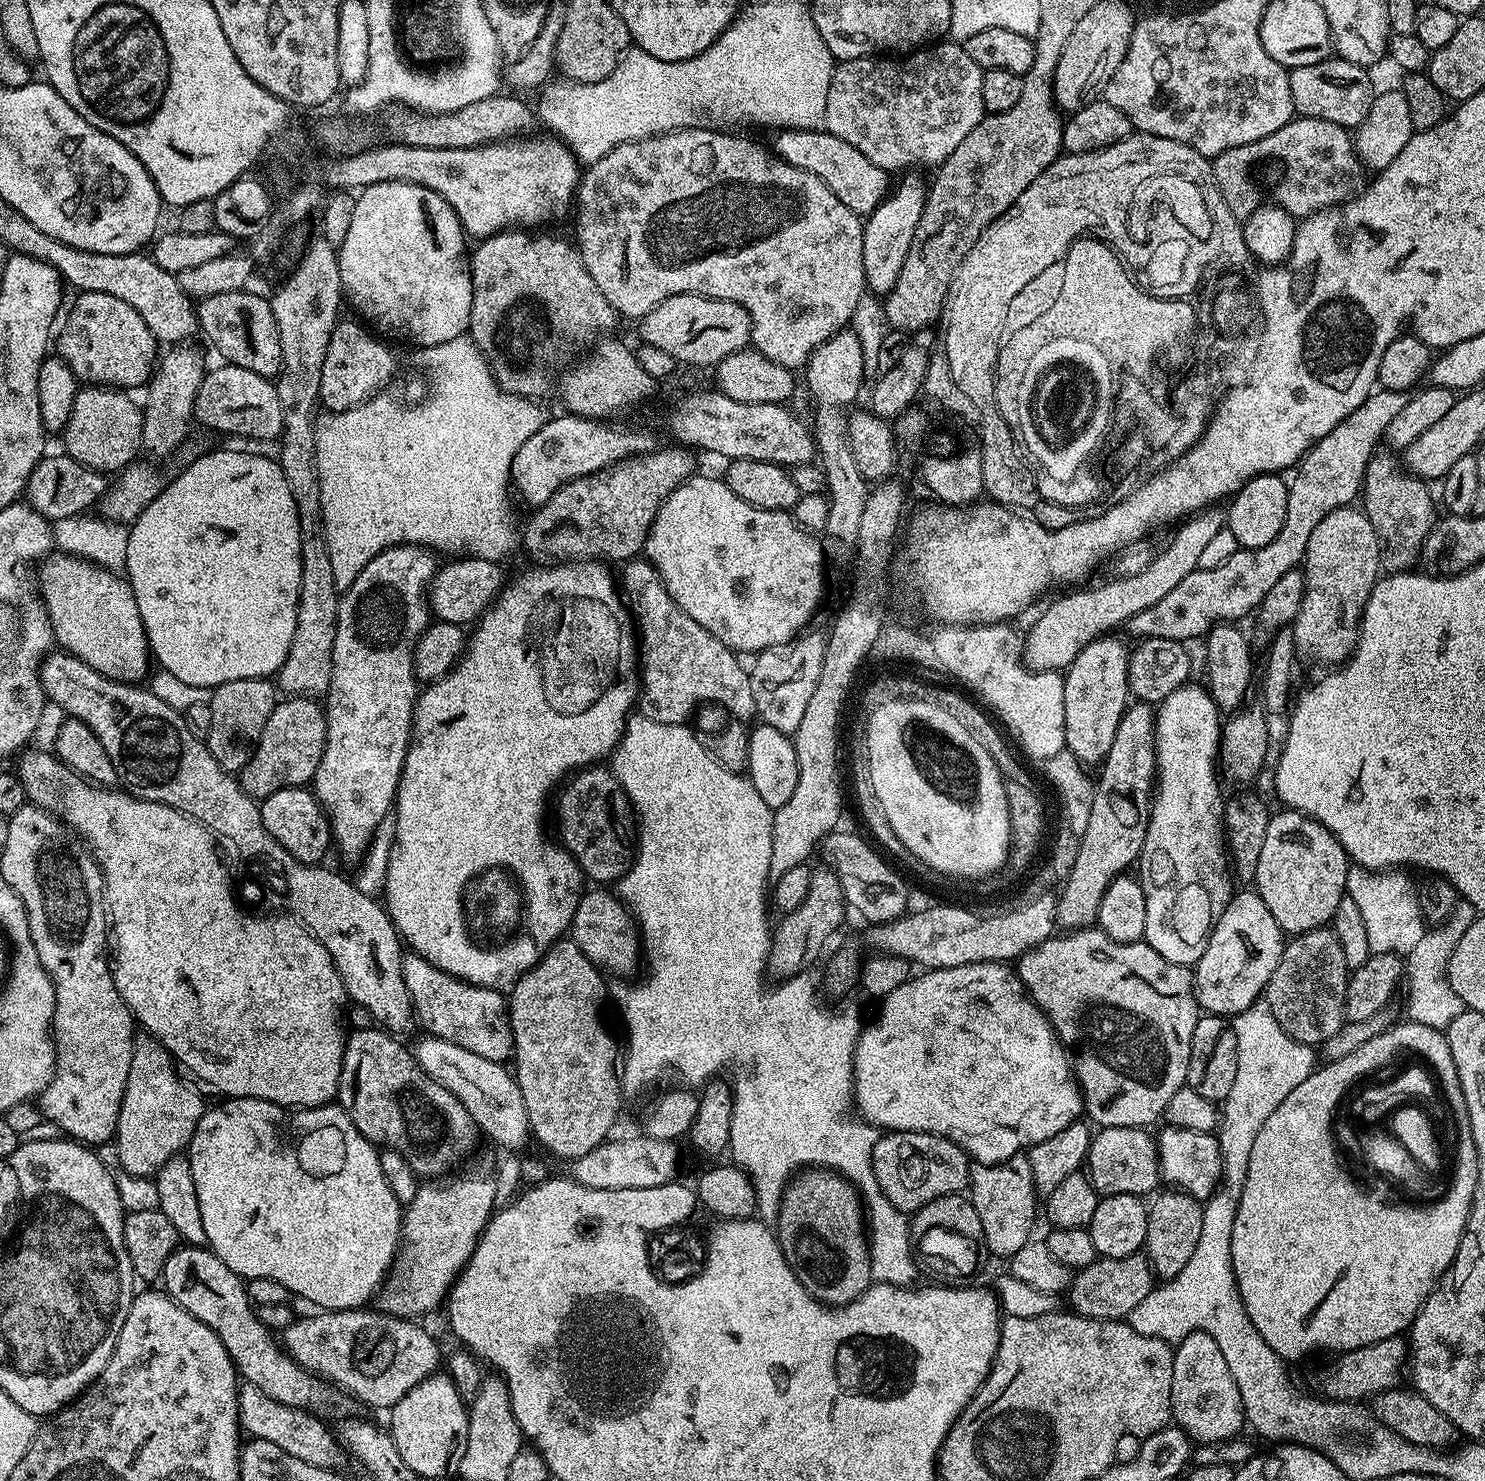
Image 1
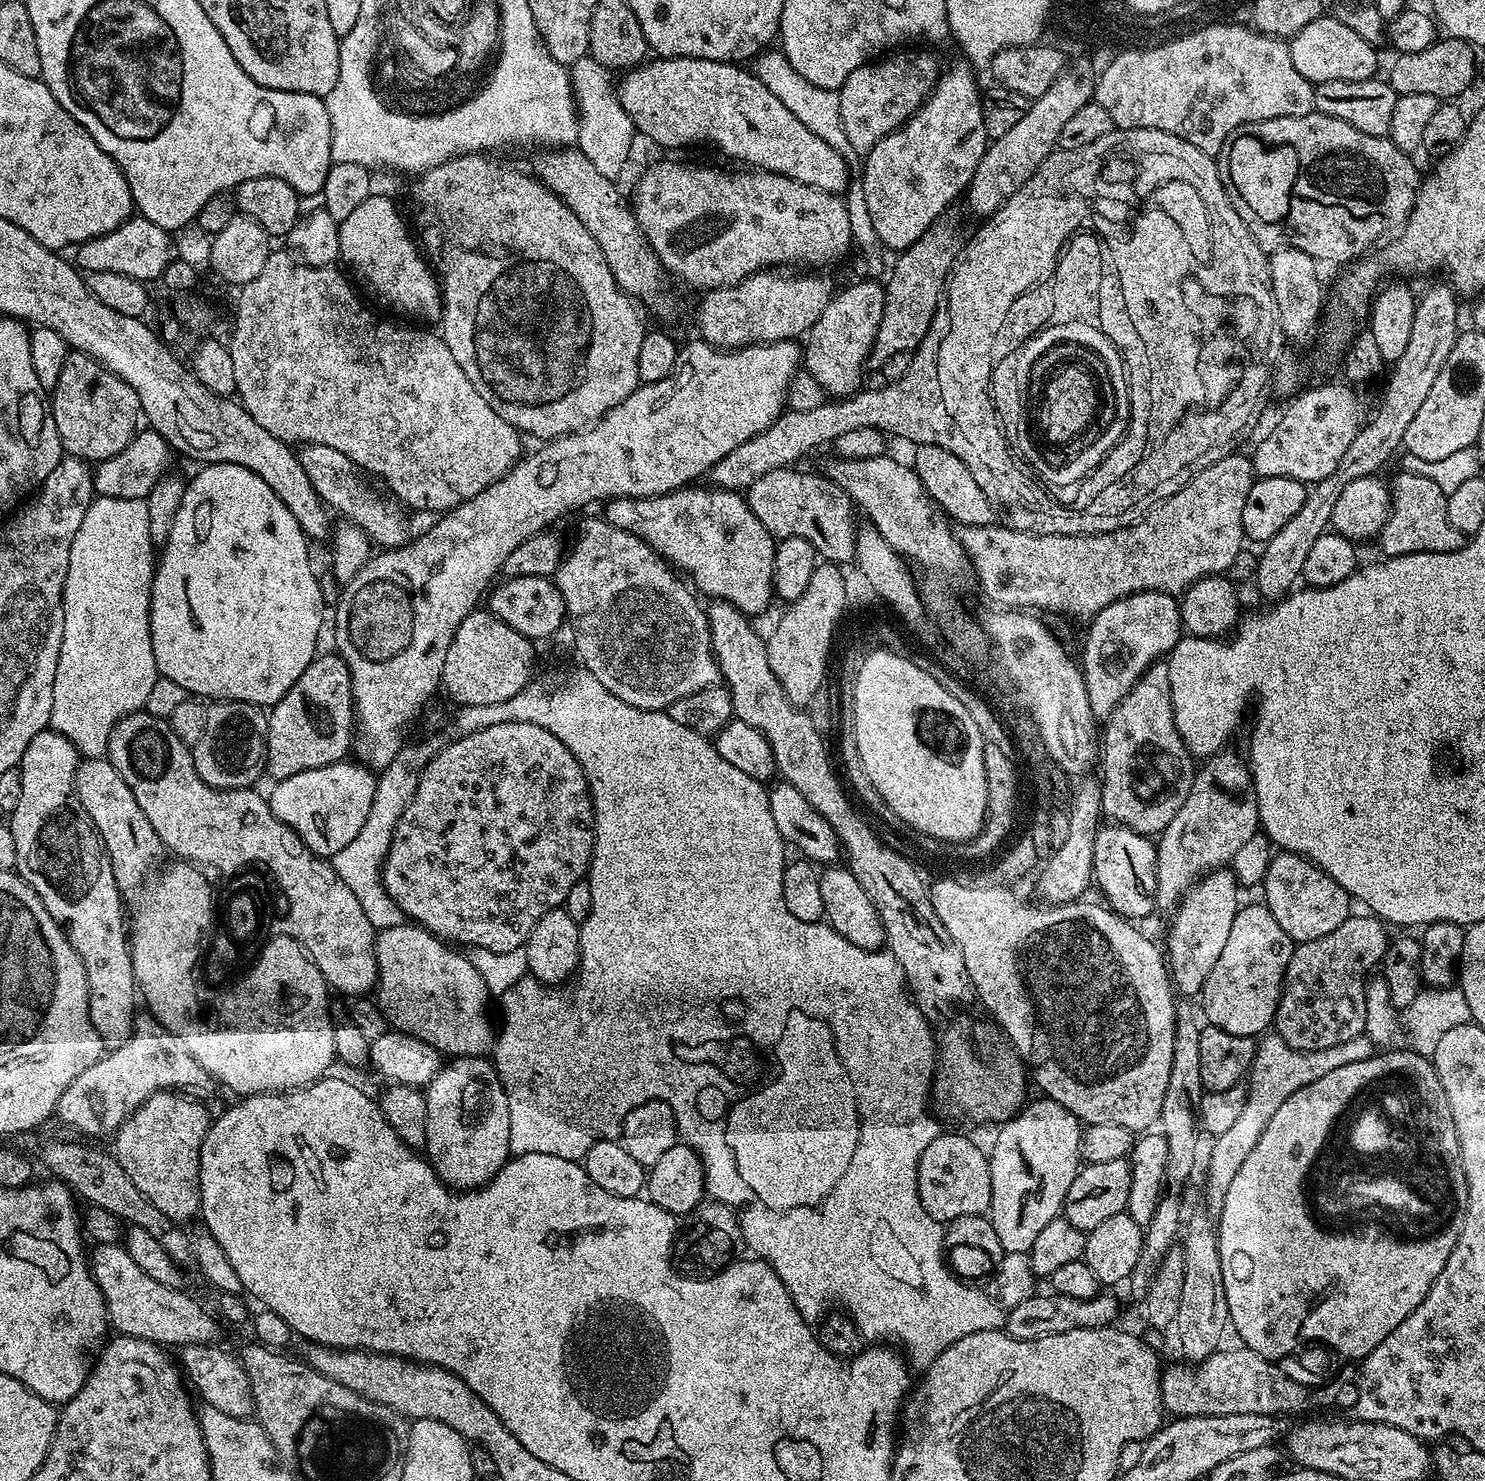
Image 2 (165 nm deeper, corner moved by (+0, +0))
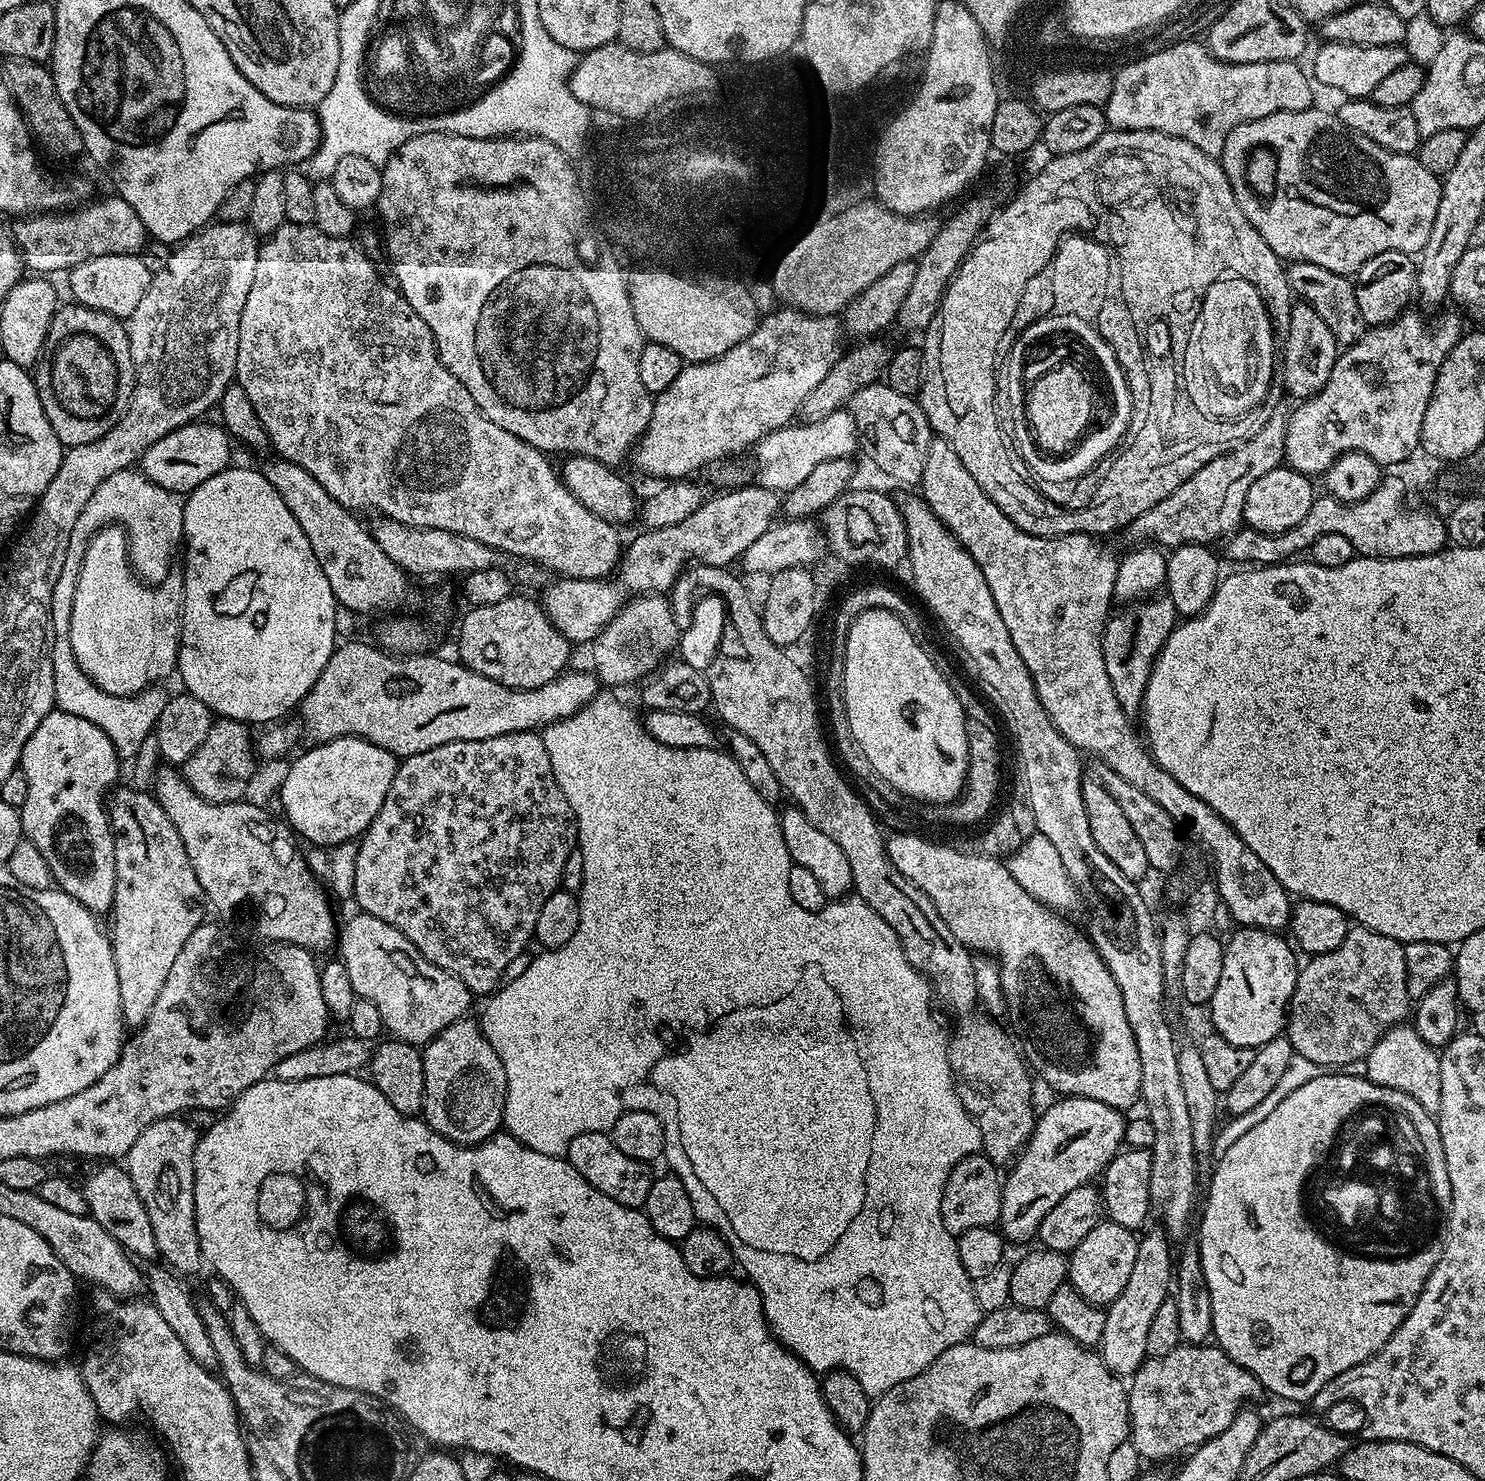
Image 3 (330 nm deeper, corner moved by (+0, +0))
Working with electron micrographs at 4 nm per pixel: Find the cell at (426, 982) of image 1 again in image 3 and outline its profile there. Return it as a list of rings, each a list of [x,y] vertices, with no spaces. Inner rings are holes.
[[[368,912],[355,915],[338,934],[344,972],[348,975],[349,986],[356,991],[355,995],[378,1009],[385,1029],[395,1039],[423,1046],[446,1030],[446,1026],[469,1015],[468,1007],[474,1001],[474,993],[462,981],[434,966],[434,962],[425,958],[414,942],[406,938],[406,934],[394,930],[390,922],[382,922],[382,918],[374,918]]]

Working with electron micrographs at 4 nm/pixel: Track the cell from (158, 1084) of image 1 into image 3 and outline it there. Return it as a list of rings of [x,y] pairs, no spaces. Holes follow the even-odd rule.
[[[167,1116],[146,1126],[146,1130],[142,1130],[142,1134],[138,1134],[138,1142],[134,1142],[134,1146],[130,1146],[126,1157],[130,1182],[134,1182],[134,1190],[138,1190],[138,1198],[142,1198],[142,1206],[146,1206],[146,1214],[150,1214],[150,1226],[154,1226],[154,1238],[159,1259],[173,1272],[184,1278],[189,1278],[188,1276],[194,1275],[199,1268],[202,1268],[196,1207],[194,1206],[194,1150],[197,1139],[198,1132],[195,1132],[184,1121],[184,1118]]]

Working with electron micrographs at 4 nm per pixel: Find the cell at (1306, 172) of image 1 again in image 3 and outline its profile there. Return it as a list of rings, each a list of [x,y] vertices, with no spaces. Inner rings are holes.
[[[1313,106],[1306,110],[1290,110],[1289,112],[1275,112],[1266,118],[1258,118],[1250,122],[1242,122],[1230,130],[1230,134],[1224,143],[1224,149],[1219,158],[1226,158],[1222,165],[1224,170],[1234,168],[1234,176],[1240,176],[1240,170],[1248,172],[1248,178],[1252,180],[1252,188],[1258,194],[1258,200],[1236,200],[1250,226],[1274,250],[1274,254],[1279,256],[1281,261],[1295,262],[1298,260],[1310,261],[1314,266],[1322,266],[1322,270],[1334,270],[1334,274],[1355,277],[1357,270],[1374,254],[1382,254],[1390,250],[1398,250],[1409,254],[1418,254],[1426,246],[1426,238],[1430,238],[1430,230],[1434,226],[1434,214],[1438,214],[1438,198],[1440,196],[1441,177],[1435,176],[1415,155],[1406,152],[1388,152],[1382,146],[1378,146],[1370,138],[1350,130],[1341,122],[1339,115],[1323,112],[1319,106]]]

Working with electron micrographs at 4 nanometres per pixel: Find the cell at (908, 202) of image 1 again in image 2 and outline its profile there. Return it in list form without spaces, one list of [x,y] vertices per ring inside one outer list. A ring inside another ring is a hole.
[[[959,63],[949,68],[947,65],[924,105],[900,128],[878,141],[863,157],[866,206],[870,210],[870,222],[874,222],[874,230],[878,230],[878,238],[885,249],[903,250],[918,242],[959,196],[961,199],[968,183],[974,178],[974,170],[978,170],[978,162],[982,162],[982,154],[989,146],[990,137],[986,134],[986,122],[982,118],[982,88],[976,85],[977,73],[971,64]]]

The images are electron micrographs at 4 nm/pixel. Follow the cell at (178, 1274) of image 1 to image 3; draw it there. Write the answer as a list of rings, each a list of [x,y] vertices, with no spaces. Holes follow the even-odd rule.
[[[100,1162],[97,1168],[82,1180],[82,1191],[88,1210],[92,1217],[122,1246],[128,1255],[139,1261],[157,1259],[154,1226],[150,1226],[150,1214],[146,1214],[146,1206],[142,1206],[142,1198],[138,1198],[138,1190],[134,1190],[134,1182],[130,1182],[127,1167],[116,1162]]]

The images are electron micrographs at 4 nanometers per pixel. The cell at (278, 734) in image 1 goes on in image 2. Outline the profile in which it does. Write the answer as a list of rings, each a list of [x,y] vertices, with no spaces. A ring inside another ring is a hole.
[[[338,654],[317,655],[302,670],[302,678],[268,712],[267,775],[279,782],[306,770],[341,763],[353,747],[355,726],[352,679],[346,662]]]

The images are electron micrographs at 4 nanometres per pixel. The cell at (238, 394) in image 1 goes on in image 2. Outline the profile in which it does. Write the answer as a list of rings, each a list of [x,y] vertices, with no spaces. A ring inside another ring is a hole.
[[[305,444],[299,449],[298,455],[302,462],[302,470],[306,470],[306,475],[310,477],[310,484],[319,494],[320,499],[333,513],[341,512],[347,521],[355,524],[366,535],[373,545],[385,548],[399,548],[401,544],[408,543],[410,533],[408,524],[404,521],[404,516],[399,503],[387,500],[384,496],[379,496],[374,489],[368,488],[365,473],[356,467],[356,463],[342,450],[334,450],[334,446],[322,446],[321,444]]]

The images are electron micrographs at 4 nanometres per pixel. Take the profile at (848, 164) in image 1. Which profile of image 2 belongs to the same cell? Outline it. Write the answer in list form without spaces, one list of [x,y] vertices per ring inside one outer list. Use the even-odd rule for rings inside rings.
[[[674,56],[671,58],[652,58],[637,67],[627,69],[623,73],[624,76],[618,80],[618,95],[620,105],[624,107],[628,116],[632,119],[633,129],[637,133],[640,132],[644,136],[649,136],[656,144],[661,144],[664,148],[680,148],[683,144],[713,144],[716,148],[721,148],[728,156],[733,156],[736,160],[745,160],[745,165],[751,166],[756,170],[766,172],[779,172],[781,176],[797,180],[803,184],[814,186],[818,190],[826,190],[827,192],[835,192],[837,194],[847,193],[850,183],[850,175],[848,176],[849,161],[842,158],[842,154],[838,154],[838,150],[834,150],[834,146],[830,146],[830,142],[822,142],[822,138],[818,138],[818,134],[811,132],[807,126],[802,126],[802,122],[798,122],[798,118],[794,118],[794,114],[790,114],[790,110],[786,110],[786,106],[782,106],[782,102],[778,102],[778,98],[774,98],[774,94],[770,94],[770,90],[766,90],[766,86],[756,77],[755,71],[746,69],[736,62],[727,60],[699,60],[698,58],[682,58]]]

